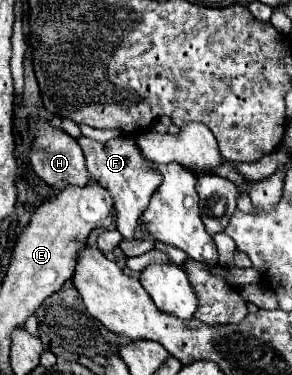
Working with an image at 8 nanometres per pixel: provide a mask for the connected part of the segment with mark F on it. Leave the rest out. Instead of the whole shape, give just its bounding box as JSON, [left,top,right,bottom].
[78,136,160,240]

